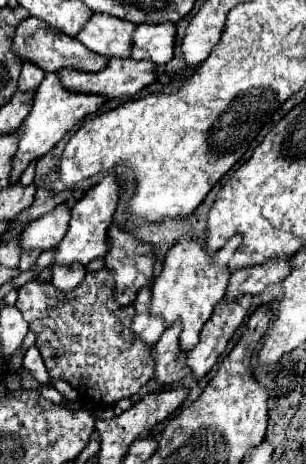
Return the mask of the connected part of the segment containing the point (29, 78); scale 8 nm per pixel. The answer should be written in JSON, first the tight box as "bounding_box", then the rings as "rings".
{"bounding_box":[19,61,45,91],"rings":[[[29,61],[23,63],[23,69],[21,69],[21,77],[19,77],[19,91],[31,91],[31,89],[37,89],[43,81],[43,75],[45,71],[39,69],[37,65],[31,65]]]}

